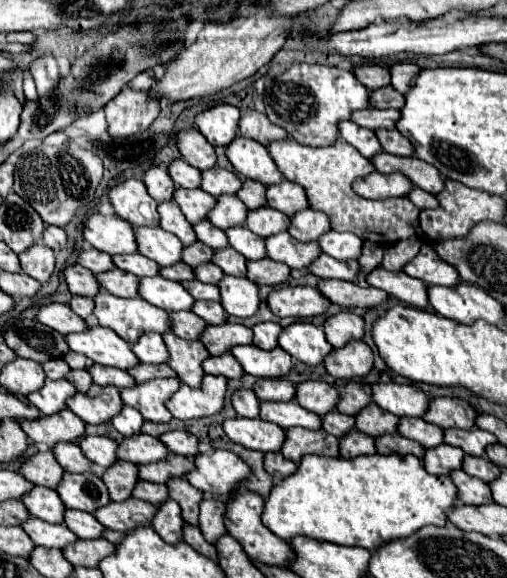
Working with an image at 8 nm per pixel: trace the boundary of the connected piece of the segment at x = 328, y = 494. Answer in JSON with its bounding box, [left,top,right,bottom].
[261,454,457,550]

